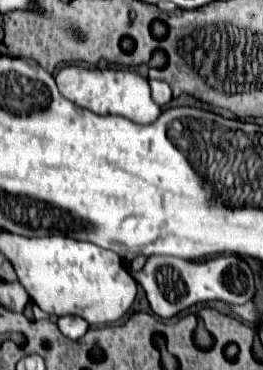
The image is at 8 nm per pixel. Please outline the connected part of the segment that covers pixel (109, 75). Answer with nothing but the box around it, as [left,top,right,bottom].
[56,64,162,124]

